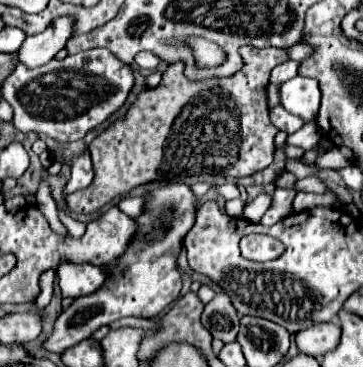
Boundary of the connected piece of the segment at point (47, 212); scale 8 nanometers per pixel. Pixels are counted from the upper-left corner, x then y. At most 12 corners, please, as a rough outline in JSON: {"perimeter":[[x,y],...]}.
{"perimeter":[[41,179],[35,199],[41,213],[57,233],[67,229],[57,217],[47,179]]}

